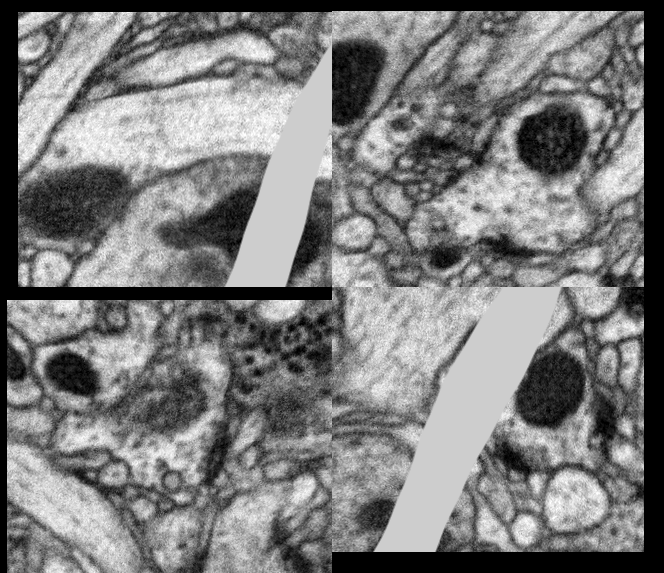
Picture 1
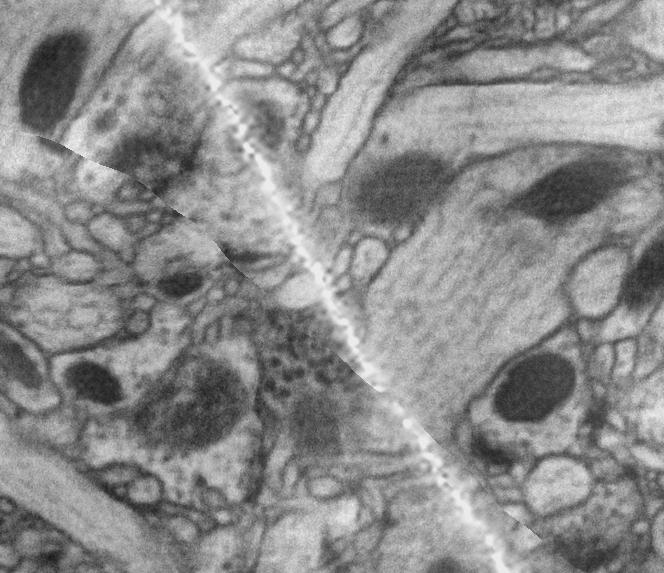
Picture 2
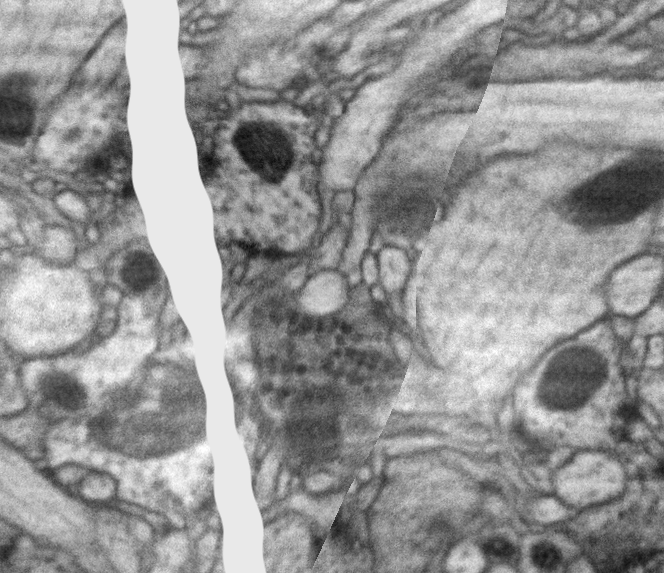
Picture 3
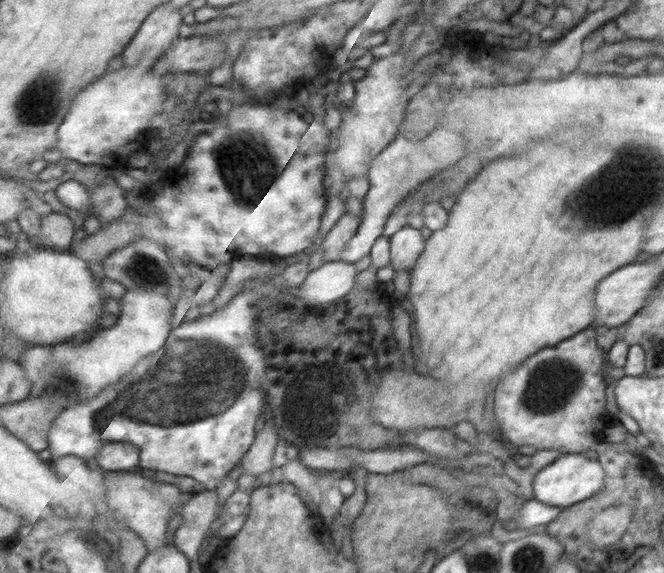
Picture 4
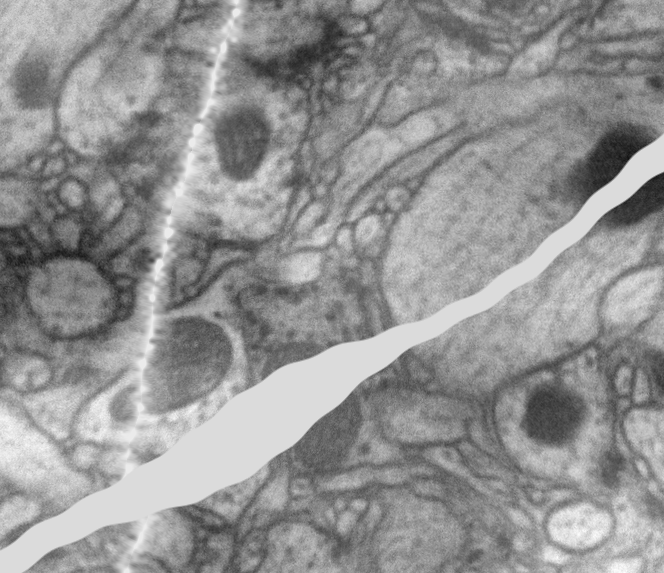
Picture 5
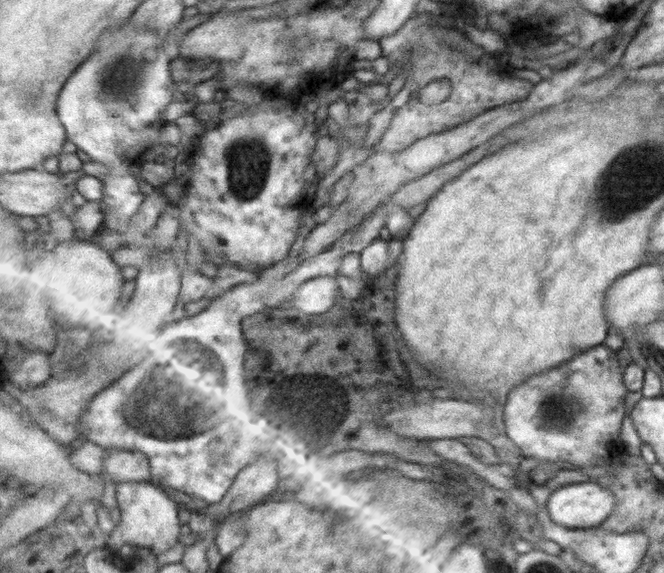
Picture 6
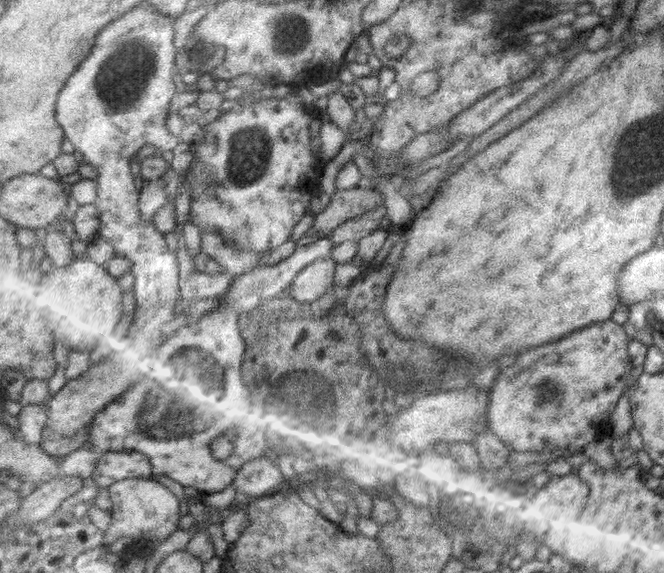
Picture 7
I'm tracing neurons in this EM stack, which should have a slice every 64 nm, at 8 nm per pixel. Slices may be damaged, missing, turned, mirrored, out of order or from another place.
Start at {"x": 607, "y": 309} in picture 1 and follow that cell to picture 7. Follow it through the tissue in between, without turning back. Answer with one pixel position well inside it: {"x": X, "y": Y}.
{"x": 661, "y": 274}

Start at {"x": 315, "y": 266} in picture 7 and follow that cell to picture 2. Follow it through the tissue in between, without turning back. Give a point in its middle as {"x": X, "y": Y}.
{"x": 302, "y": 290}

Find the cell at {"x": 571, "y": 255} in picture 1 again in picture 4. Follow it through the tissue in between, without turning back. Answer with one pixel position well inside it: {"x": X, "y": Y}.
{"x": 336, "y": 242}

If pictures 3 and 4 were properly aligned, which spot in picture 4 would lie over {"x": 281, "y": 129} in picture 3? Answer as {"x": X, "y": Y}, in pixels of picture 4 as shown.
{"x": 271, "y": 138}

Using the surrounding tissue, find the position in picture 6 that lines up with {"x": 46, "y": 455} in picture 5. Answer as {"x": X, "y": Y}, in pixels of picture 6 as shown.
{"x": 53, "y": 456}

